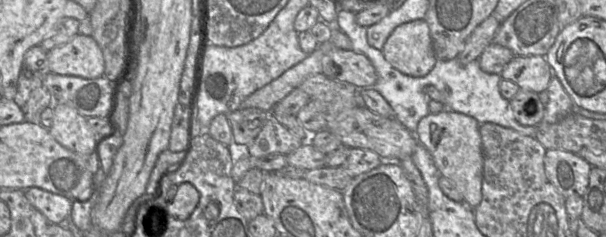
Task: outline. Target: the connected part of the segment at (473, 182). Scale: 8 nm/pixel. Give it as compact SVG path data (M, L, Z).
M445 109L422 118L416 131L416 139L431 154L441 176L451 180L462 194L467 206L475 209L482 200L483 150L480 123L473 117Z

